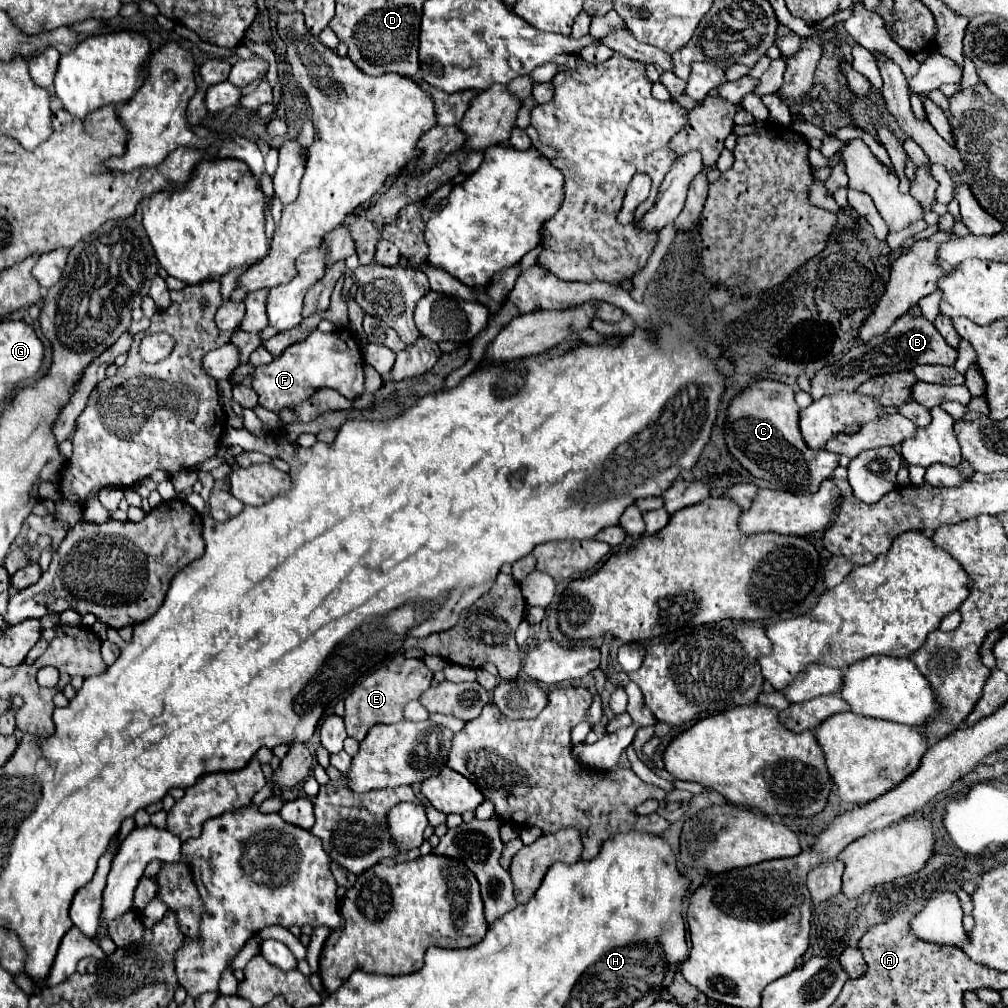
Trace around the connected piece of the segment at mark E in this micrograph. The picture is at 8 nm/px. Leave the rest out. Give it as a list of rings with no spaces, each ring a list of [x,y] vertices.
[[[395,654],[387,664],[377,666],[349,688],[349,696],[345,698],[345,716],[343,716],[347,734],[355,740],[363,740],[369,728],[373,728],[375,724],[401,722],[405,704],[419,698],[431,686],[431,680],[433,680],[433,672],[425,666],[423,660]]]

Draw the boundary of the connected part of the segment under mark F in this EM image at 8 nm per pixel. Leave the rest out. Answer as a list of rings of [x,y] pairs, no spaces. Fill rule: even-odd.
[[[345,328],[329,334],[315,330],[303,342],[289,346],[271,364],[257,366],[253,370],[253,390],[259,396],[259,404],[273,412],[307,400],[319,388],[333,388],[341,392],[347,400],[355,400],[365,392],[363,356],[359,344]]]

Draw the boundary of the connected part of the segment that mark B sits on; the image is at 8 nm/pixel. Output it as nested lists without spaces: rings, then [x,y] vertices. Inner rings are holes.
[[[903,314],[887,334],[873,338],[873,342],[861,342],[853,346],[843,358],[837,362],[825,366],[815,374],[811,380],[811,398],[819,400],[825,394],[831,394],[835,390],[857,390],[863,382],[889,372],[901,372],[911,370],[919,364],[945,364],[951,366],[957,360],[957,350],[951,348],[945,338],[937,332],[933,322],[929,322],[925,316],[911,316]]]

